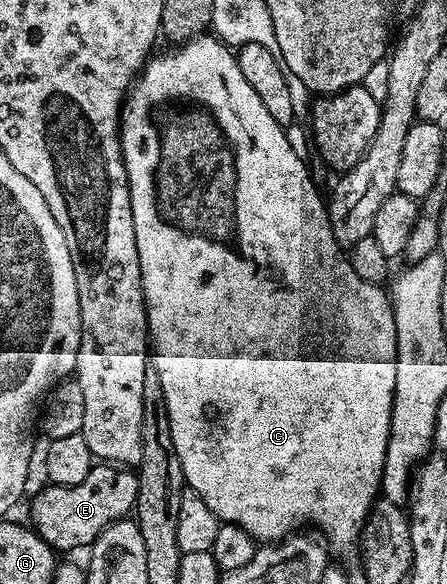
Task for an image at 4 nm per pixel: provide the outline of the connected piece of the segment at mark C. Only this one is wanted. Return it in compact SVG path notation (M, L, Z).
M200 34L195 39L172 47L170 50L172 52L163 52L160 56L158 54L152 55L144 64L135 83L131 85L123 101L123 111L119 121L119 145L123 151L123 165L127 175L129 198L133 210L133 234L137 238L137 256L141 266L141 286L147 307L147 335L150 347L153 349L153 367L161 380L161 390L165 394L165 406L169 414L169 430L173 430L173 446L177 450L177 458L181 462L186 487L203 499L205 506L209 506L209 510L213 510L213 514L219 521L241 526L241 530L249 533L256 542L278 541L281 536L279 524L291 524L294 520L307 520L312 516L319 523L319 528L323 531L324 536L322 539L332 553L347 552L350 548L352 551L358 545L363 524L367 521L367 515L371 513L371 507L375 505L375 501L380 495L383 483L383 467L385 466L385 450L389 446L393 394L397 386L397 326L393 322L391 297L386 287L370 284L361 278L357 278L357 274L353 274L350 259L333 238L333 230L329 226L329 218L327 217L327 205L324 197L319 197L319 192L315 189L310 174L307 173L308 165L301 158L297 158L297 154L293 154L284 125L274 120L269 114L269 110L265 110L261 98L257 98L253 86L249 86L249 82L245 82L245 74L241 74L241 66L236 53L211 34Z

